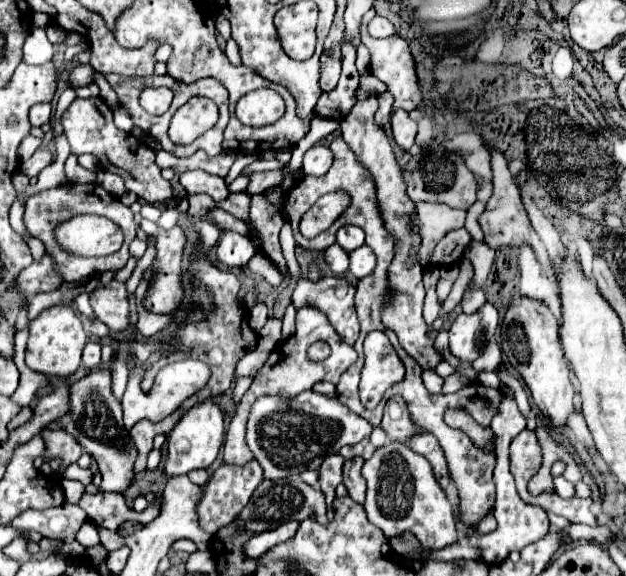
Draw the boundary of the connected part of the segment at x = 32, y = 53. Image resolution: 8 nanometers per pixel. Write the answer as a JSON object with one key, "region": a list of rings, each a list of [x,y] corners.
{"region":[[[32,25],[22,51],[24,51],[24,63],[28,65],[48,63],[52,59],[52,43],[46,37],[46,29]]]}

